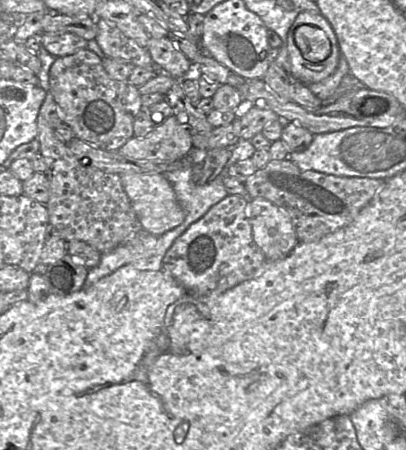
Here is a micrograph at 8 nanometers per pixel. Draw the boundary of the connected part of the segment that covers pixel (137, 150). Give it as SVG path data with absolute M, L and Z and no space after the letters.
M172 115L145 137L130 138L118 152L136 160L176 161L192 149L188 126Z

